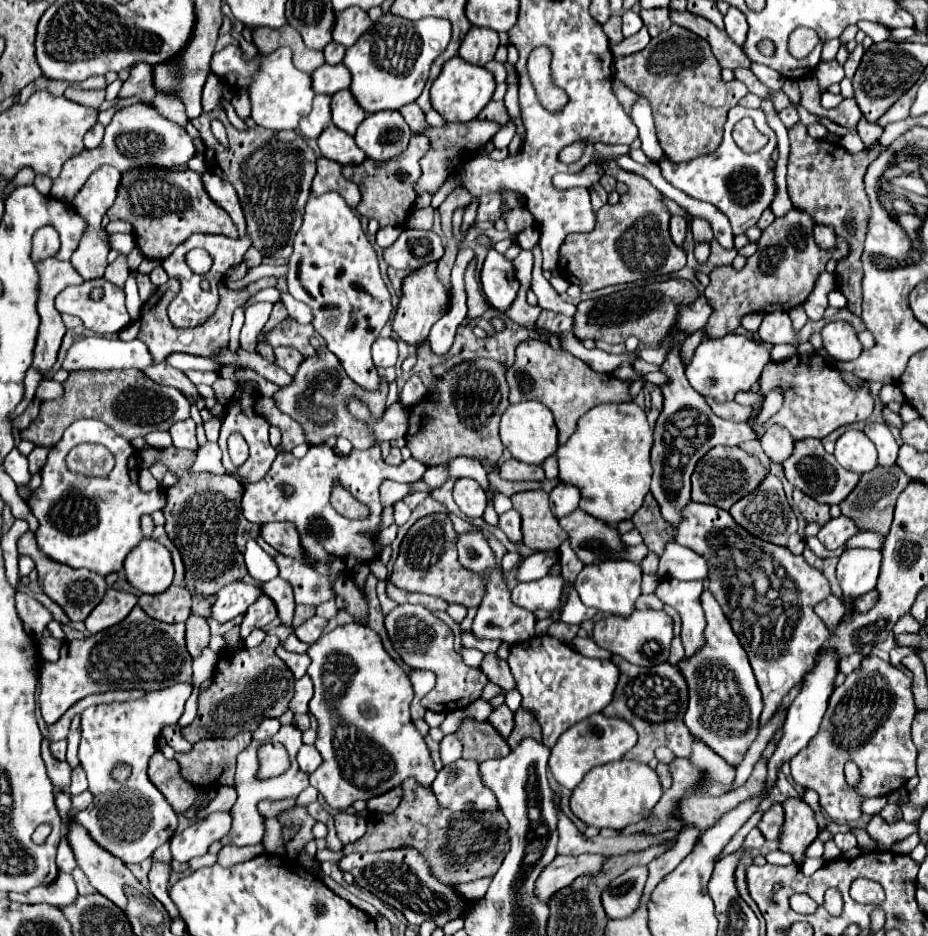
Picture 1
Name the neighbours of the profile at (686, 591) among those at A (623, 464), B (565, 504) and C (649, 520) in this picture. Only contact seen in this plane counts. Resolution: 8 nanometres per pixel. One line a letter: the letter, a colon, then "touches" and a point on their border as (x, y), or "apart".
A: apart
B: apart
C: apart

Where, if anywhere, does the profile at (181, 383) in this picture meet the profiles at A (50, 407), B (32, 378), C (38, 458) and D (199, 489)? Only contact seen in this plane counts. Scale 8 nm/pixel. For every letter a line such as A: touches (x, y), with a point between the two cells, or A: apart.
A: touches (165, 385)
B: apart
C: apart
D: apart

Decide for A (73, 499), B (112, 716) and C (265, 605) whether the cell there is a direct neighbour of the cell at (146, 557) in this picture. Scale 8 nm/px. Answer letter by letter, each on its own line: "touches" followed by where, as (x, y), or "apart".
A: touches (129, 552)
B: apart
C: apart

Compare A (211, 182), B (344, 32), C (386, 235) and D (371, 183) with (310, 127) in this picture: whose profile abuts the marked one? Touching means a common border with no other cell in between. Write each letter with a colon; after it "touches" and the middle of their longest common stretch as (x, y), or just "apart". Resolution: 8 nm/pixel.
A: apart
B: apart
C: apart
D: apart

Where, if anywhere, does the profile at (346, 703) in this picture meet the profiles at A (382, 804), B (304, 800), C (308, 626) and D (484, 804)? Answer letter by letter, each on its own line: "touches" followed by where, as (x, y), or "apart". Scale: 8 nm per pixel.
A: touches (383, 792)
B: touches (315, 788)
C: touches (316, 640)
D: touches (433, 780)

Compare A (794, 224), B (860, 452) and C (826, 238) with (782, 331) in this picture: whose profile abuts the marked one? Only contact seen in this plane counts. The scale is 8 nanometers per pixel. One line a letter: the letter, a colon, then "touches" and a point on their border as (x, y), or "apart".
A: touches (776, 310)
B: apart
C: apart

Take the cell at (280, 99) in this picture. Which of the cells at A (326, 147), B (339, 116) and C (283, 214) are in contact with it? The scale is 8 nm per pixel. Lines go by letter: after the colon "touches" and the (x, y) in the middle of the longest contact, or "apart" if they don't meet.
A: apart
B: apart
C: touches (276, 130)

